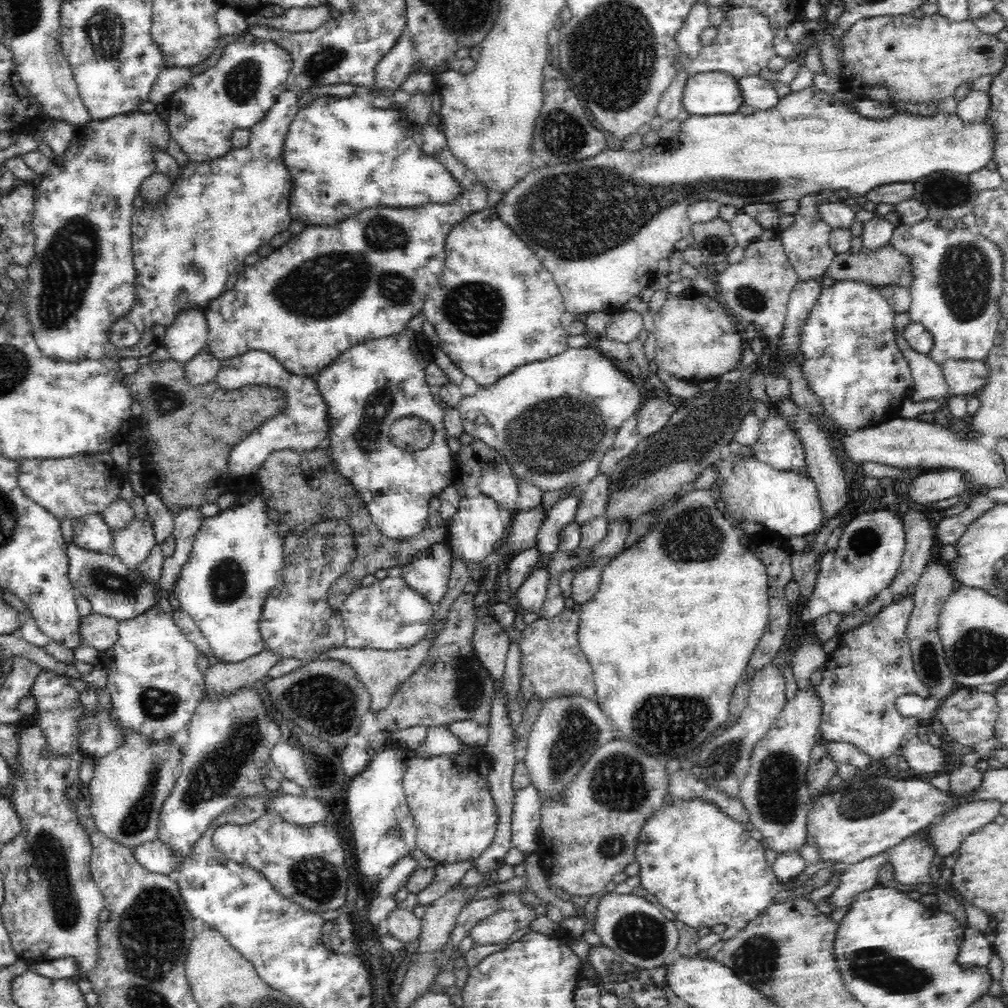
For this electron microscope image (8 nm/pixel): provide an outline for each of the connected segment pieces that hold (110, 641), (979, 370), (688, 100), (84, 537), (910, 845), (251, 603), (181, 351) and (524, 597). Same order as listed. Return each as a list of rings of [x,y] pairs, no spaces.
[[[102,614],[84,616],[80,625],[80,638],[83,645],[103,652],[111,648],[118,640],[118,624],[114,618]]]
[[[946,360],[940,368],[952,395],[970,398],[988,382],[989,368],[982,360]]]
[[[701,72],[688,77],[681,101],[688,116],[734,114],[743,104],[743,95],[738,78],[725,72]]]
[[[100,512],[82,515],[78,519],[73,519],[72,523],[76,546],[83,547],[84,550],[106,553],[107,548],[113,544],[110,526],[104,522]]]
[[[923,830],[904,838],[902,842],[888,849],[889,863],[894,873],[894,882],[902,886],[932,883],[930,862],[935,856],[932,845],[925,838]]]
[[[261,488],[256,489],[256,493],[246,505],[234,504],[203,520],[187,564],[183,566],[182,574],[170,594],[172,599],[178,600],[179,610],[194,619],[194,623],[210,644],[211,652],[225,665],[247,661],[248,658],[264,651],[264,640],[259,628],[263,604],[270,596],[271,590],[283,580],[284,539],[276,533],[277,523],[269,518],[266,512],[269,506],[260,490]]]
[[[188,309],[180,312],[166,328],[163,347],[174,361],[187,363],[207,344],[208,321],[204,309]]]
[[[536,568],[530,572],[522,586],[518,589],[517,599],[524,614],[539,612],[544,598],[550,573],[546,568]]]

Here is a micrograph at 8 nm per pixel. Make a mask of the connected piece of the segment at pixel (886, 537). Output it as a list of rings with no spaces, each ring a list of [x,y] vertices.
[[[890,509],[859,514],[843,528],[835,549],[828,549],[818,561],[814,590],[800,614],[802,624],[813,624],[820,616],[840,613],[842,617],[866,608],[897,575],[905,551],[903,521]]]

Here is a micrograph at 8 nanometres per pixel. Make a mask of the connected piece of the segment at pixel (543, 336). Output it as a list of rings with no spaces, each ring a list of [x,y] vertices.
[[[494,205],[452,226],[445,249],[445,268],[422,313],[434,325],[442,352],[476,384],[492,386],[519,366],[552,358],[569,347],[569,334],[561,326],[565,304],[559,287]]]

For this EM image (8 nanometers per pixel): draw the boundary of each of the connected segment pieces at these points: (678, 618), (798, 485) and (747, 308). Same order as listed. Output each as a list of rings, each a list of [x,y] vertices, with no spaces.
[[[689,488],[688,492],[680,494],[678,500],[666,500],[665,509],[662,509],[655,518],[652,529],[605,564],[602,568],[598,592],[584,602],[579,610],[578,643],[593,670],[593,683],[598,703],[608,715],[618,736],[632,741],[640,747],[643,753],[652,758],[658,758],[658,762],[664,766],[667,761],[674,759],[693,758],[700,745],[714,734],[714,728],[718,728],[722,722],[726,721],[730,714],[728,704],[730,696],[733,696],[732,690],[735,690],[737,683],[741,681],[750,658],[768,627],[770,598],[767,567],[757,554],[740,542],[741,532],[734,529],[731,518],[727,517],[718,504],[712,491],[690,490]]]
[[[730,456],[724,462],[716,461],[714,465],[718,466],[718,484],[722,486],[720,496],[728,504],[734,518],[760,522],[766,530],[787,539],[816,533],[824,525],[818,487],[810,475],[776,470],[766,462],[754,460],[754,456]]]
[[[764,229],[760,238],[745,248],[741,261],[730,263],[718,275],[717,290],[726,298],[724,304],[730,306],[739,319],[760,324],[767,339],[778,343],[786,322],[788,301],[798,282],[798,274],[783,249],[779,231]]]

